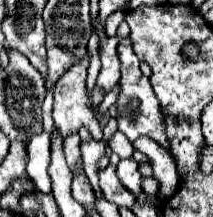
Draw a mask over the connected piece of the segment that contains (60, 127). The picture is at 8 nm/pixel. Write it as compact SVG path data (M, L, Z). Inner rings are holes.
M85 57L77 65L73 65L53 87L55 107L53 119L57 133L67 139L71 133L77 133L79 127L89 127L95 141L103 137L103 127L99 125L93 109L87 105L85 97L85 77L87 77L89 59Z

